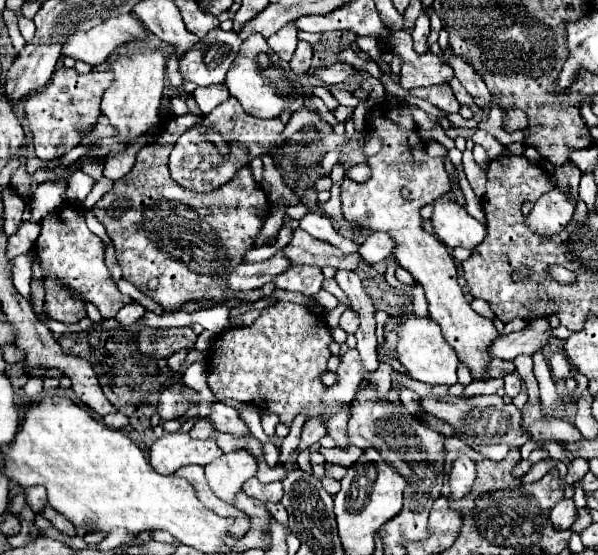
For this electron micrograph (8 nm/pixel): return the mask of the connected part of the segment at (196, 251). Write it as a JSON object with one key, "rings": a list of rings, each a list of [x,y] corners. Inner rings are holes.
{"rings":[[[147,144],[137,152],[137,160],[133,170],[117,180],[113,188],[95,204],[93,214],[105,226],[109,238],[115,244],[117,260],[123,268],[123,278],[133,282],[137,288],[147,286],[151,276],[159,278],[159,288],[155,292],[145,292],[153,296],[165,310],[165,314],[173,314],[183,310],[187,304],[197,304],[199,310],[205,310],[209,302],[223,306],[225,302],[253,304],[263,298],[261,290],[251,292],[229,292],[227,276],[233,272],[235,266],[243,264],[243,256],[247,250],[255,248],[259,232],[265,224],[267,212],[271,212],[271,202],[261,190],[261,186],[253,180],[253,174],[247,166],[243,166],[231,182],[223,188],[217,188],[209,194],[197,194],[193,190],[185,190],[167,174],[167,158],[171,152],[169,146],[161,144]]]}

